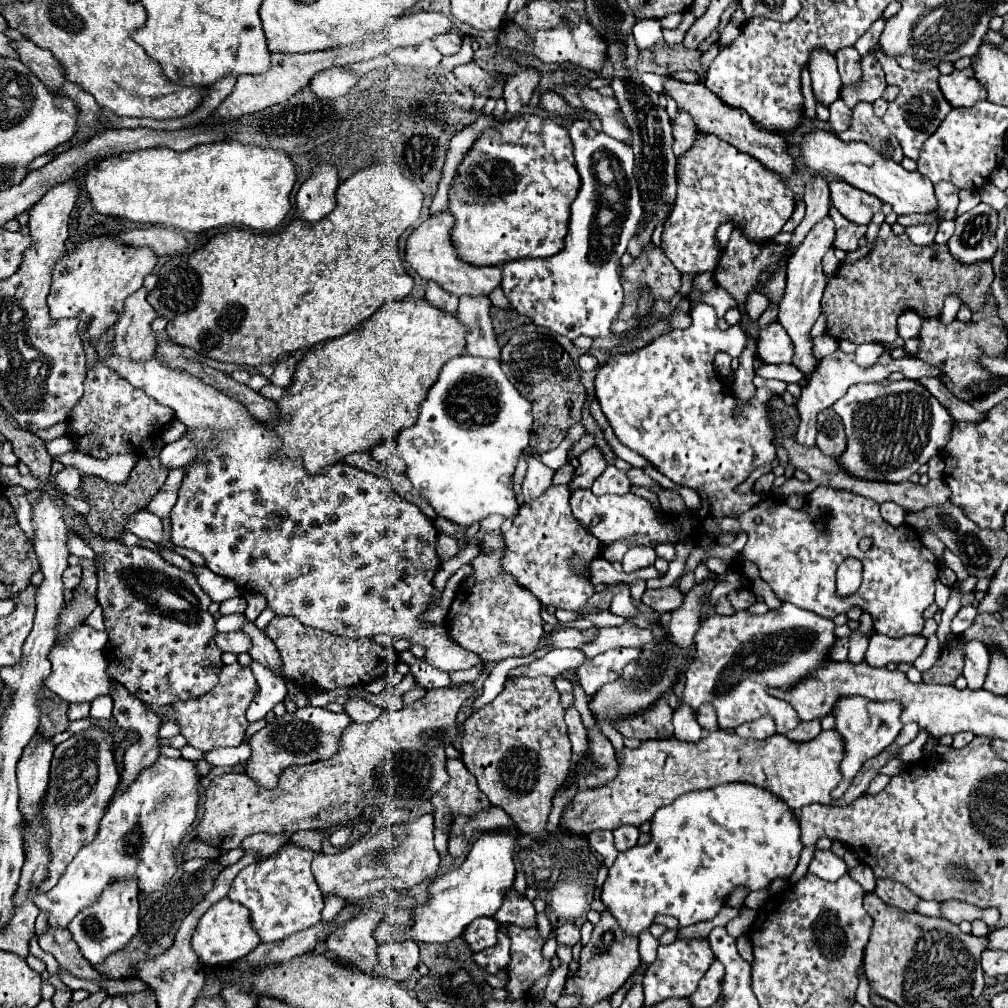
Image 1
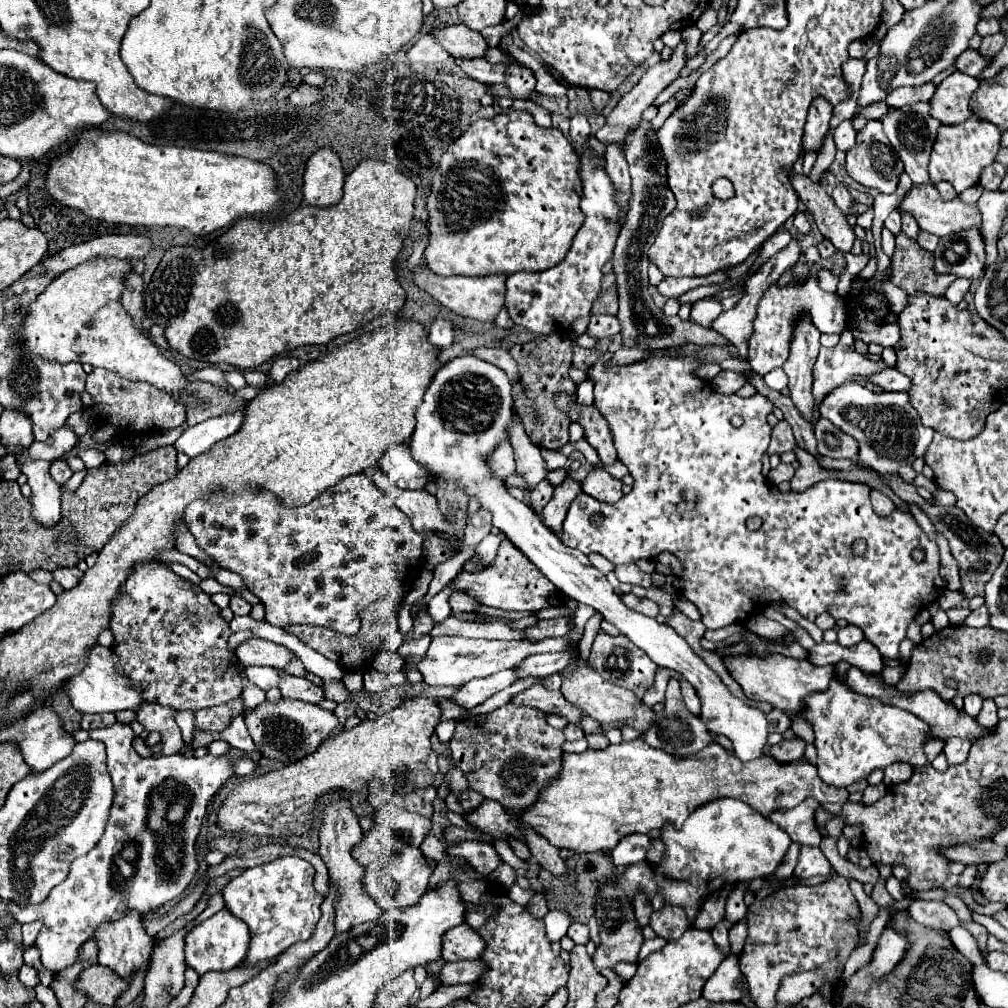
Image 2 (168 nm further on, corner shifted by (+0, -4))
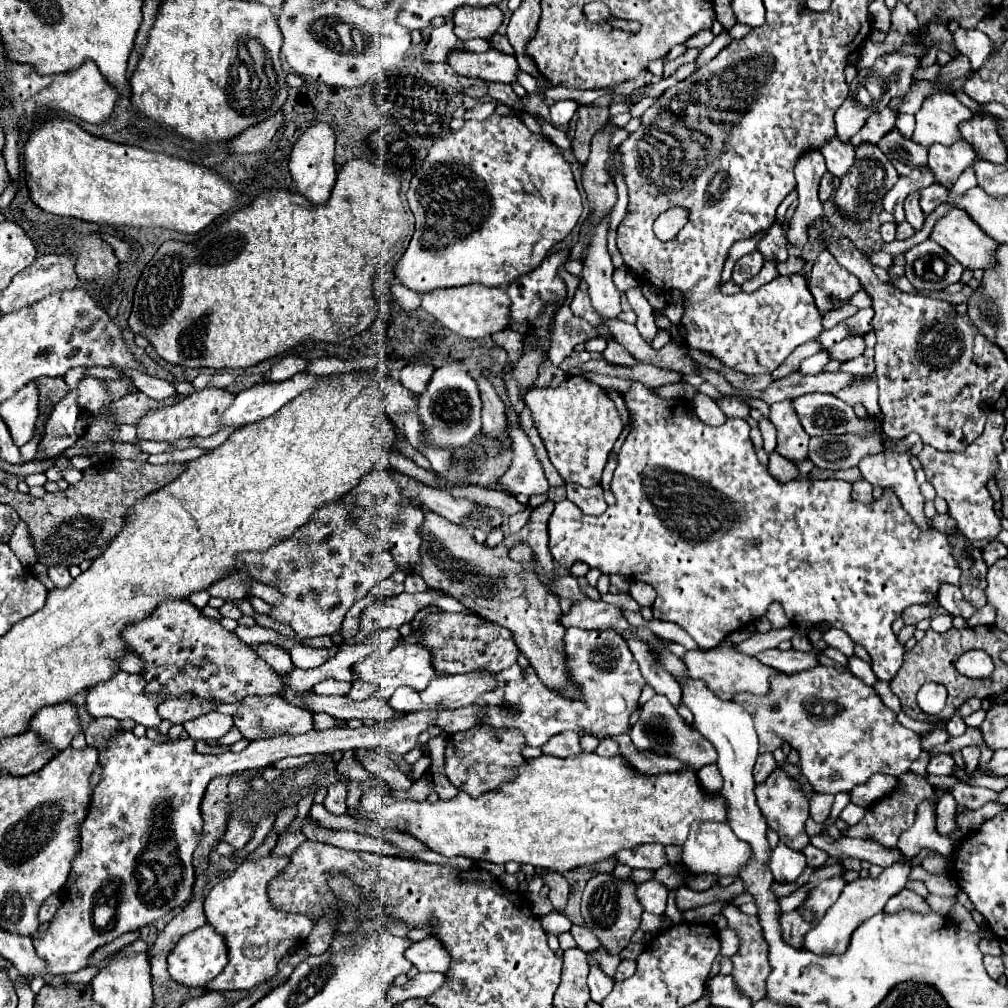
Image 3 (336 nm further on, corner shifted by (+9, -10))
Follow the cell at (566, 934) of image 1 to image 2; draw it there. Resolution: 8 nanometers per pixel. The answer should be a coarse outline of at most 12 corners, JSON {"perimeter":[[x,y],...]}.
{"perimeter":[[581,922],[569,926],[567,936],[575,944],[589,942],[589,928]]}

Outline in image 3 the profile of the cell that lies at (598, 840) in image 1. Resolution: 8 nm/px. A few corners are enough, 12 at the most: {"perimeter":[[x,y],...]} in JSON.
{"perimeter":[[588,954],[590,998],[602,1002],[614,986],[594,954]]}

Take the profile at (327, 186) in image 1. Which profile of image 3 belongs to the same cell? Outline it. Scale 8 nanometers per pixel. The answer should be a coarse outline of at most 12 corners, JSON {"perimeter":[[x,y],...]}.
{"perimeter":[[310,126],[294,144],[290,174],[312,204],[336,180],[334,132]]}

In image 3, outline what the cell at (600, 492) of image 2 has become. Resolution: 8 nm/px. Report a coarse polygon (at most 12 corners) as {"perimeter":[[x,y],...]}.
{"perimeter":[[566,484],[568,500],[584,514],[600,516],[608,508],[604,488]]}

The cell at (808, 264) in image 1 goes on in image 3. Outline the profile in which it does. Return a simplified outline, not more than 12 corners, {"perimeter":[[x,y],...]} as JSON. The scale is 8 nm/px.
{"perimeter":[[792,400],[770,406],[776,452],[792,462],[808,458],[810,436]]}

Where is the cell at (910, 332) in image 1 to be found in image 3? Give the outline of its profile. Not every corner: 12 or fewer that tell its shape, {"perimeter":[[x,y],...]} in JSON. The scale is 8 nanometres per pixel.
{"perimeter":[[862,334],[846,336],[828,352],[836,360],[852,360],[866,350]]}

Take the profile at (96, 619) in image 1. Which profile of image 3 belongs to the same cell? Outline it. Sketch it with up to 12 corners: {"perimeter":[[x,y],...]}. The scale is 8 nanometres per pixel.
{"perimeter":[[126,652],[116,658],[120,670],[138,674],[144,668],[136,654]]}

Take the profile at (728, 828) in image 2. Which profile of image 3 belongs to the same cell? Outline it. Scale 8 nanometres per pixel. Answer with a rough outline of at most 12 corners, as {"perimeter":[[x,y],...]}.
{"perimeter":[[696,822],[682,850],[690,874],[738,876],[752,858],[728,822]]}

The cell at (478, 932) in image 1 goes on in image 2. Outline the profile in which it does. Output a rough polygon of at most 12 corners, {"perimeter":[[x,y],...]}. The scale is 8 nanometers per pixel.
{"perimeter":[[467,924],[443,934],[445,962],[477,960],[483,940]]}

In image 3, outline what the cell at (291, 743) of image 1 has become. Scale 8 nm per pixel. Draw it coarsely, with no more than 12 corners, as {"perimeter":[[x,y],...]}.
{"perimeter":[[248,696],[234,714],[246,740],[314,730],[310,710]]}

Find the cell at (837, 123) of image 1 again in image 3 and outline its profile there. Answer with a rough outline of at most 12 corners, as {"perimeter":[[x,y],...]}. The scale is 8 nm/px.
{"perimeter":[[830,138],[822,150],[828,172],[844,176],[854,162],[854,146]]}

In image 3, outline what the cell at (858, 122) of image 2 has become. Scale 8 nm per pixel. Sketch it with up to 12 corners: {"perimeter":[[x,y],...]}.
{"perimeter":[[890,108],[872,114],[860,132],[852,136],[854,146],[878,144],[896,126]]}

